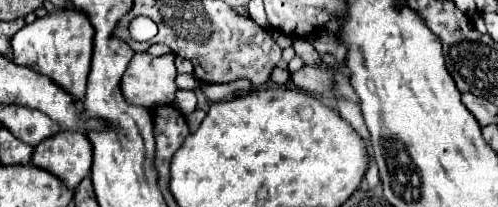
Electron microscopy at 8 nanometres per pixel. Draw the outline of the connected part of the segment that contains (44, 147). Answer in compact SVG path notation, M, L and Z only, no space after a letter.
M65 130L43 140L35 148L31 162L59 176L69 188L75 188L91 172L91 142L83 132Z

